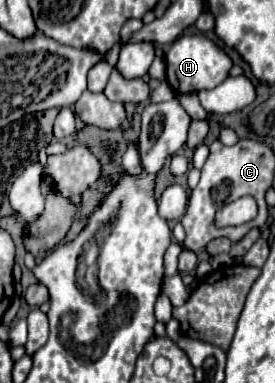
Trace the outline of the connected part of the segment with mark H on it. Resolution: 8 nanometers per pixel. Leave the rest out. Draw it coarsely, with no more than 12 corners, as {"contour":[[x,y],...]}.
{"contour":[[203,34],[177,38],[167,52],[175,94],[215,88],[231,58]]}

